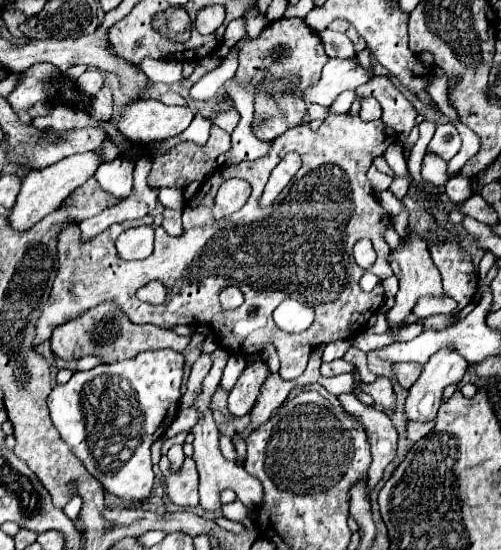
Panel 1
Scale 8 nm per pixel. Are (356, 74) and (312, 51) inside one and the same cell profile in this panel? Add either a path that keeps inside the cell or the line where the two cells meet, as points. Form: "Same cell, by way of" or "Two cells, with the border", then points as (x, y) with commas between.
Two cells, with the border (301, 96), (301, 90), (305, 86), (310, 86), (313, 82), (317, 81), (317, 78), (320, 78), (321, 70), (329, 58)

